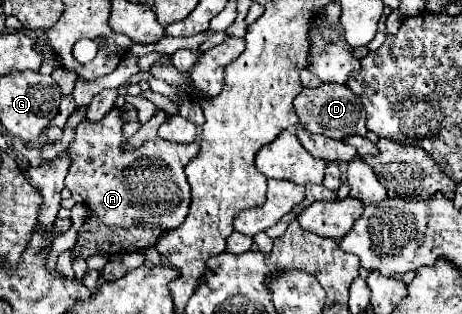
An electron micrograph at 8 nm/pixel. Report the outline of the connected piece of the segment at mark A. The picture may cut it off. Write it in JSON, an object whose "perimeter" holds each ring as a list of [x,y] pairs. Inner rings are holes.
{"perimeter":[[[111,110],[99,122],[83,120],[77,130],[75,138],[69,144],[71,166],[65,178],[65,186],[79,194],[85,206],[99,216],[99,220],[107,226],[159,226],[163,230],[173,230],[183,224],[189,212],[191,188],[183,174],[185,164],[197,156],[199,144],[175,144],[163,138],[155,138],[145,142],[141,148],[123,152],[121,132],[123,120],[119,110]]]}

